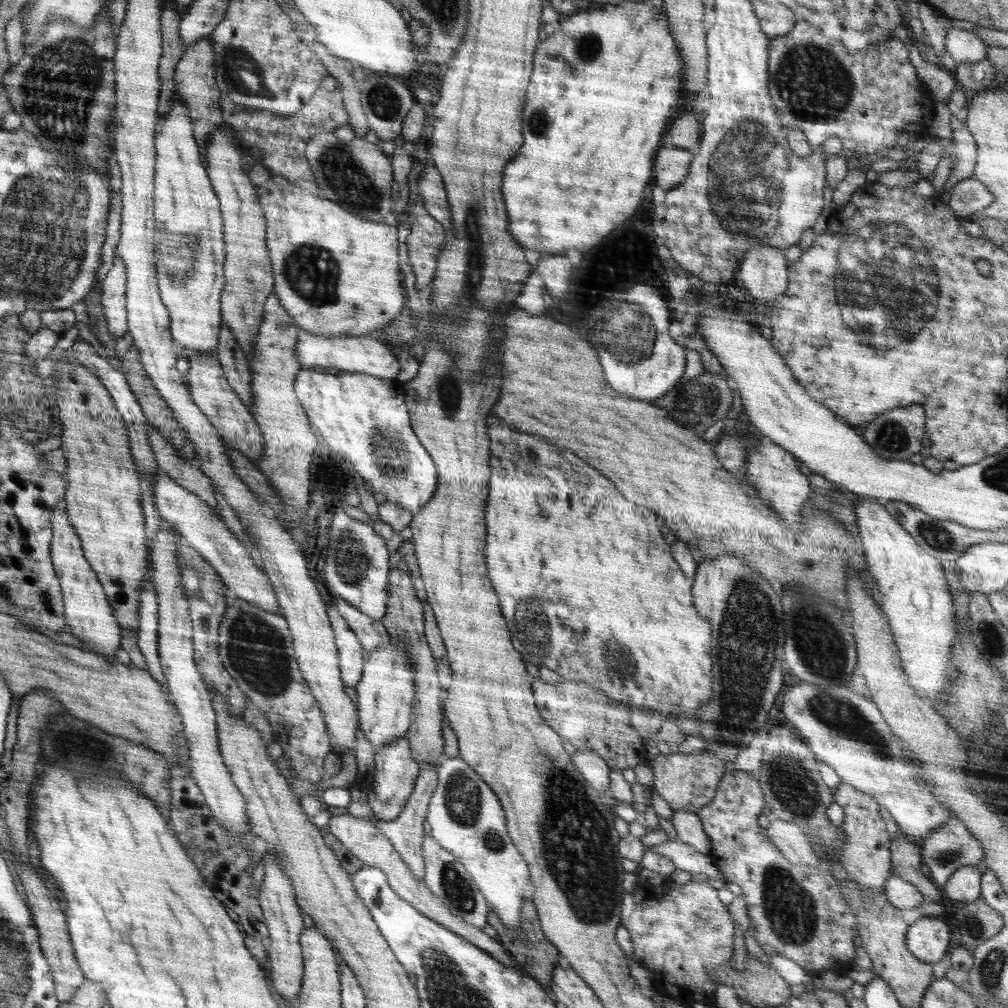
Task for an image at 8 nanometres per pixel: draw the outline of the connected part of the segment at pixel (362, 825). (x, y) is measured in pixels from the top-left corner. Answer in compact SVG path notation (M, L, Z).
M348 813L331 817L324 831L333 834L356 858L359 858L366 866L372 866L381 868L385 875L388 877L389 884L393 887L393 891L398 896L402 897L402 900L407 900L409 903L419 910L424 916L431 918L434 922L444 926L454 932L454 935L460 936L462 940L474 944L474 946L481 948L484 952L487 952L490 956L493 956L501 962L503 966L508 968L518 969L512 956L509 952L497 942L486 936L486 934L478 927L466 924L466 921L459 916L452 914L450 909L414 874L399 852L394 848L394 845L374 826L371 821L362 820L361 818L352 816Z

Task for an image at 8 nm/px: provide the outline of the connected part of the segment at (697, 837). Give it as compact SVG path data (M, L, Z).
M684 810L673 811L671 818L673 827L677 832L677 838L686 846L694 847L703 855L711 855L711 842L705 833L697 813Z

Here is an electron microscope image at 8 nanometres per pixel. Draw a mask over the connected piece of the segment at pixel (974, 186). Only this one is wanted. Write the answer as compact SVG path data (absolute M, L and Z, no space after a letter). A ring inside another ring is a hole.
M974 178L958 182L950 194L948 207L964 220L994 203L994 196Z

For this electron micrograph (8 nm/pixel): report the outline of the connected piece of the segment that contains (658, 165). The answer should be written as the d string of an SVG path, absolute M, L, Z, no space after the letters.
M668 146L658 152L654 160L654 182L656 186L662 188L664 192L676 188L682 184L688 176L689 166L693 159L693 151Z

